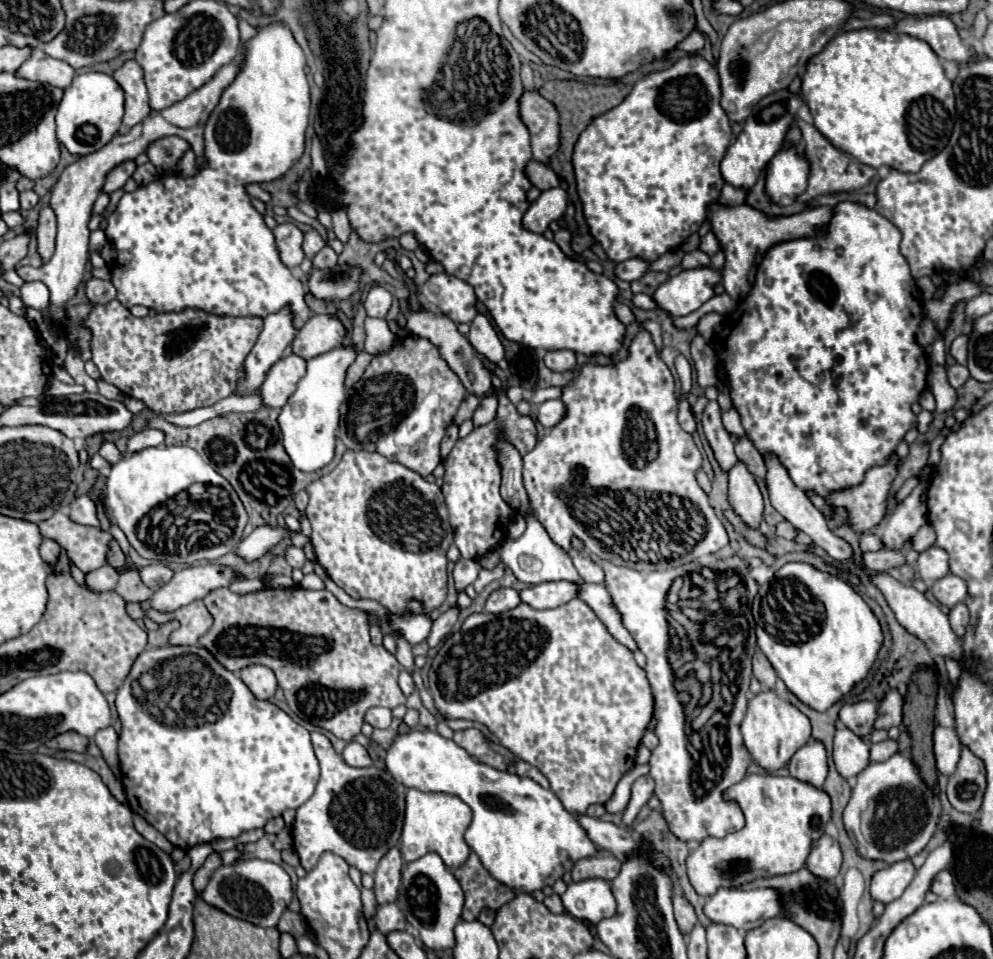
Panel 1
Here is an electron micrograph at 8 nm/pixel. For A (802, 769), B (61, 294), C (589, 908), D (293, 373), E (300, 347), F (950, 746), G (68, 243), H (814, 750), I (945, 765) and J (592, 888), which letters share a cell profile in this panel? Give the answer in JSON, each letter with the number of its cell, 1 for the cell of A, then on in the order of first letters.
{"A":1,"B":2,"C":3,"D":4,"E":5,"F":6,"G":2,"H":1,"I":6,"J":3}

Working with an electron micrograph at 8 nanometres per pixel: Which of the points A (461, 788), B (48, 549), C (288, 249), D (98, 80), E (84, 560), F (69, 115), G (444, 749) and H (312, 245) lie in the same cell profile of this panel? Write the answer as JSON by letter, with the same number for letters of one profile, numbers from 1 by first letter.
{"A":1,"B":2,"C":3,"D":4,"E":5,"F":4,"G":1,"H":6}

